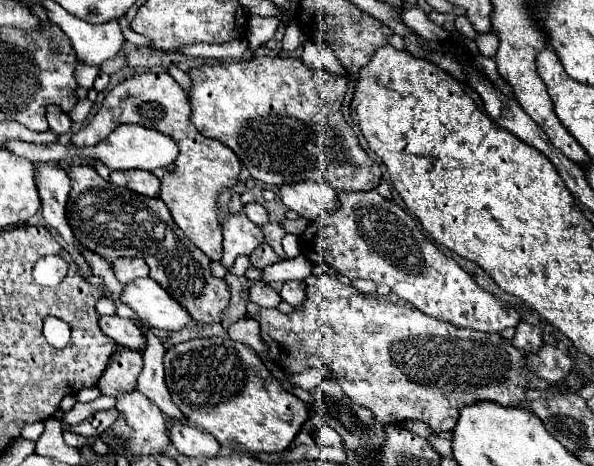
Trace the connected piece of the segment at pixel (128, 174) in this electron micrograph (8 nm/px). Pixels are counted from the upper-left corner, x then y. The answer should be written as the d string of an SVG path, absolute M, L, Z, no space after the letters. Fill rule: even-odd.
M95 163L95 169L105 181L115 183L115 185L123 185L139 195L159 197L159 193L161 193L159 179L151 171L109 171L103 163Z

